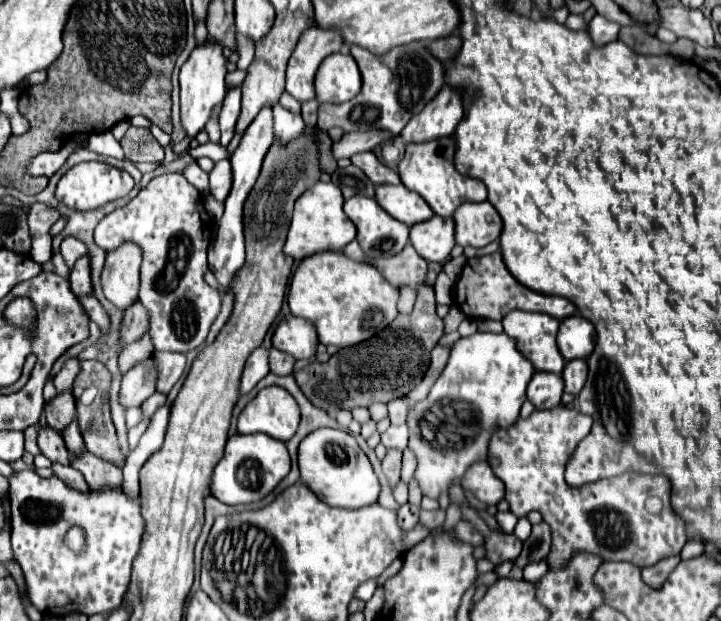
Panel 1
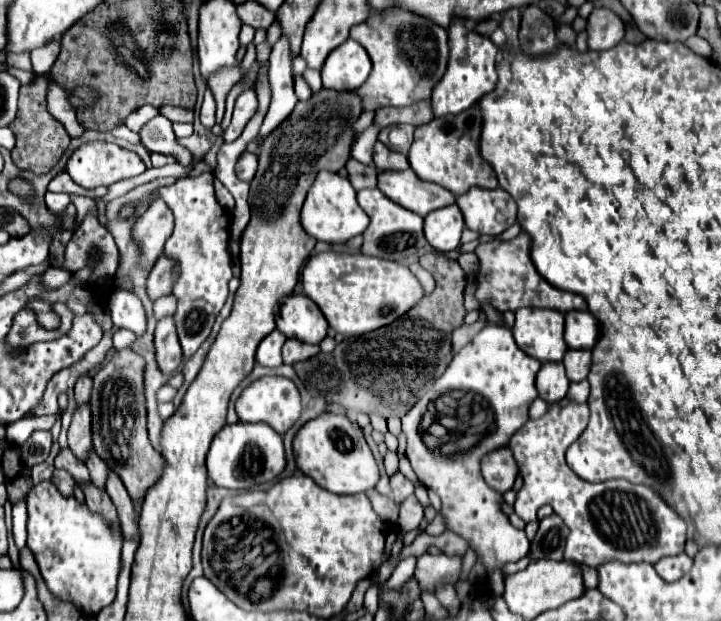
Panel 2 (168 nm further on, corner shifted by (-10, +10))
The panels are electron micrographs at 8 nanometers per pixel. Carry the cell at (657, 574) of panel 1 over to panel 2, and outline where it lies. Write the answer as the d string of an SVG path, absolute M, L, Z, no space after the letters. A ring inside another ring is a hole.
M683 552L683 554L677 554L677 556L667 556L667 558L661 558L657 564L655 564L655 570L657 574L667 580L667 582L675 582L679 580L681 576L685 576L693 566L693 560Z

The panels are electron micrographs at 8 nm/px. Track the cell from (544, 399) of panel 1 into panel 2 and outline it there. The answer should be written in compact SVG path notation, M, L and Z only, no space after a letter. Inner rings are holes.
M545 362L537 374L537 390L547 404L555 404L563 400L569 390L569 384L571 382L561 362Z

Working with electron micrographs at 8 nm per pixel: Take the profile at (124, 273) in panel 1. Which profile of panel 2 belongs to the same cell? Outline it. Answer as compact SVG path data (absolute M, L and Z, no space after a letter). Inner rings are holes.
M157 200L149 206L149 210L135 222L133 238L141 252L141 266L151 270L157 258L163 254L165 240L173 230L173 214L163 200Z

